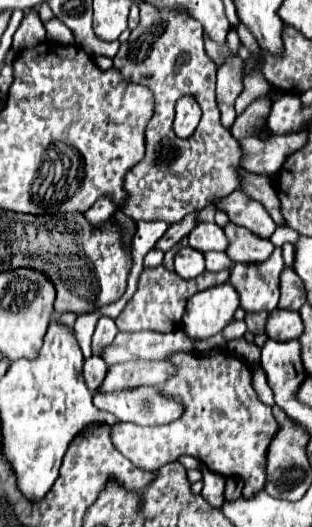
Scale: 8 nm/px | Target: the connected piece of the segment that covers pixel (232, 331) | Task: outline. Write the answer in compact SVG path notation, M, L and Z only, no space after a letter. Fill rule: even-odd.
M231 321L231 325L227 325L221 333L225 335L227 341L231 341L231 339L239 339L239 337L243 337L245 331L247 331L247 327L245 327L243 321Z

